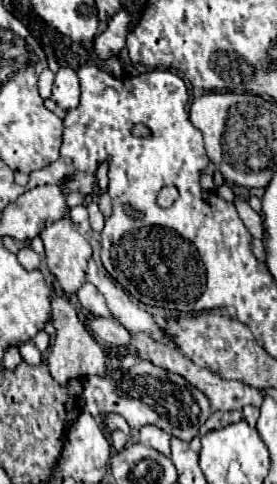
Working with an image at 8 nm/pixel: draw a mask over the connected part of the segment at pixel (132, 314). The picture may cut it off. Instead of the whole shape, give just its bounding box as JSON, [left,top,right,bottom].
[87,260,171,342]

